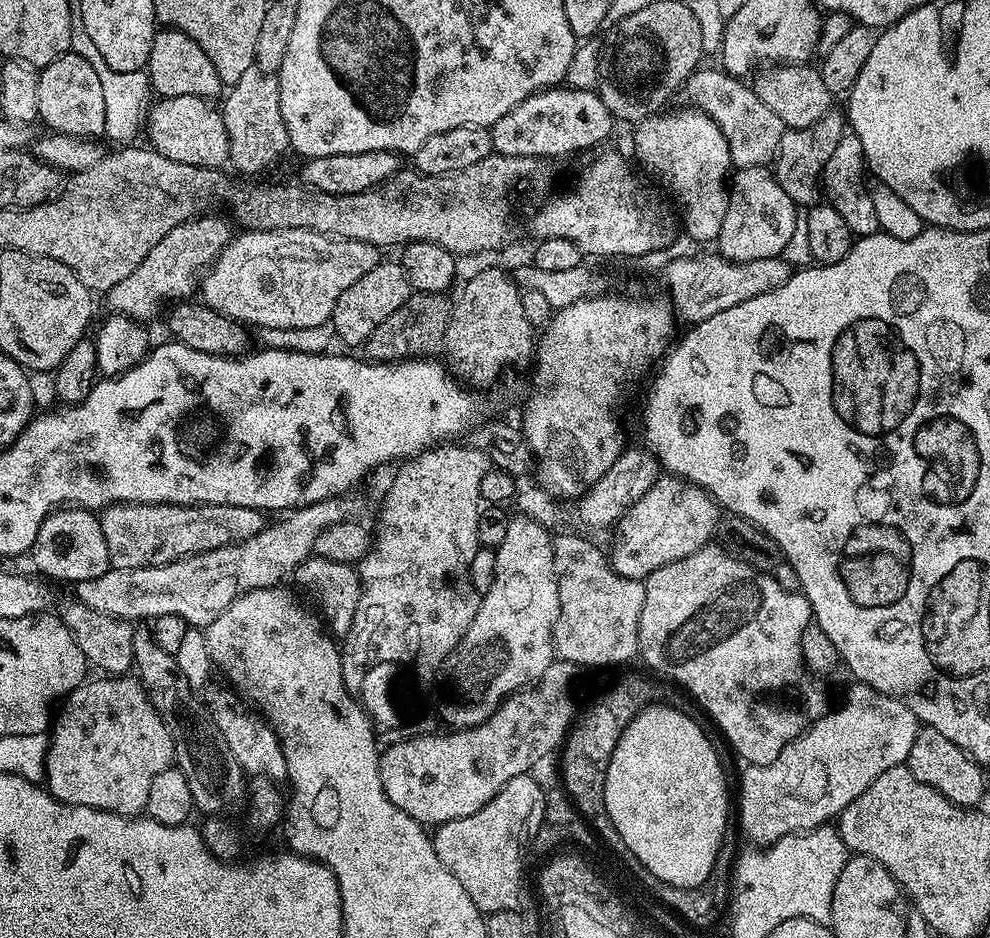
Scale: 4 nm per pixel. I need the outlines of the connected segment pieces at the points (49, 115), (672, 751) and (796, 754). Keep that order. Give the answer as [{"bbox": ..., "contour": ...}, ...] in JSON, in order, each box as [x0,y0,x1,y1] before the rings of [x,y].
[{"bbox":[37,50,105,138],"contour":[[[71,50],[54,58],[40,69],[38,78],[37,117],[49,124],[53,133],[64,132],[67,136],[100,138],[104,136],[105,99],[102,98],[101,79],[90,62]]]},{"bbox":[604,704,728,889],"contour":[[[652,704],[641,707],[636,717],[624,728],[622,738],[618,738],[618,746],[610,758],[610,766],[606,770],[606,794],[604,795],[604,812],[608,814],[610,821],[621,835],[623,847],[631,856],[632,860],[643,871],[662,881],[665,886],[674,888],[690,889],[701,888],[710,878],[714,870],[714,862],[718,858],[718,850],[726,839],[724,832],[728,828],[728,784],[724,781],[724,768],[720,765],[720,756],[712,749],[708,736],[688,716],[683,716],[676,708],[667,708],[664,704]]]},{"bbox":[740,682,922,846],"contour":[[[856,682],[853,683],[853,685],[853,688],[845,694],[844,701],[841,702],[840,708],[833,707],[824,713],[821,720],[815,720],[803,734],[792,740],[782,749],[778,754],[778,758],[774,758],[774,762],[770,762],[769,764],[748,764],[747,767],[745,767],[745,772],[740,776],[740,828],[756,843],[753,845],[767,846],[787,836],[810,832],[827,825],[829,822],[835,821],[840,813],[843,812],[845,808],[849,808],[879,776],[886,774],[886,770],[899,768],[907,761],[908,755],[910,754],[910,746],[914,746],[914,738],[918,735],[922,727],[916,715],[900,700],[895,700],[892,696],[882,694],[878,690],[871,688],[868,684]]]}]

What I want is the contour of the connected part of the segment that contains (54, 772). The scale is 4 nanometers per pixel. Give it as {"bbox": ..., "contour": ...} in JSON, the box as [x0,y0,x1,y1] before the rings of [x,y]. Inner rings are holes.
{"bbox":[43,674,176,816],"contour":[[[125,674],[123,676],[113,676],[111,678],[100,678],[104,680],[85,679],[70,695],[59,705],[60,717],[55,717],[50,728],[50,739],[48,742],[48,753],[44,763],[43,783],[48,789],[48,793],[61,800],[64,804],[77,804],[78,806],[90,806],[94,810],[106,810],[114,814],[123,816],[138,816],[146,809],[146,797],[150,795],[150,785],[154,782],[157,774],[162,774],[162,770],[173,767],[176,751],[174,742],[170,738],[170,730],[162,722],[162,718],[154,710],[154,706],[148,701],[148,693],[144,691],[143,684],[135,675]]]}

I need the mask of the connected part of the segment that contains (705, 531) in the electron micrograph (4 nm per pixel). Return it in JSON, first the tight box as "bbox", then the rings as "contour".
{"bbox":[610,475,721,581],"contour":[[[661,475],[635,506],[620,517],[620,537],[613,542],[612,552],[610,548],[612,568],[626,578],[644,581],[654,570],[662,570],[662,566],[670,566],[670,562],[678,562],[678,558],[686,558],[713,543],[721,515],[721,509],[705,488],[679,476]]]}

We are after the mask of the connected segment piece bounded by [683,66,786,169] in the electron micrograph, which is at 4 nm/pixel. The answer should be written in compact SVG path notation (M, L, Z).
M701 66L693 72L684 83L683 89L693 100L695 107L709 116L722 130L726 146L730 146L730 158L737 169L750 166L771 165L782 146L786 131L782 118L758 98L755 87L744 85L745 81L738 76L731 76L723 67L707 68Z

